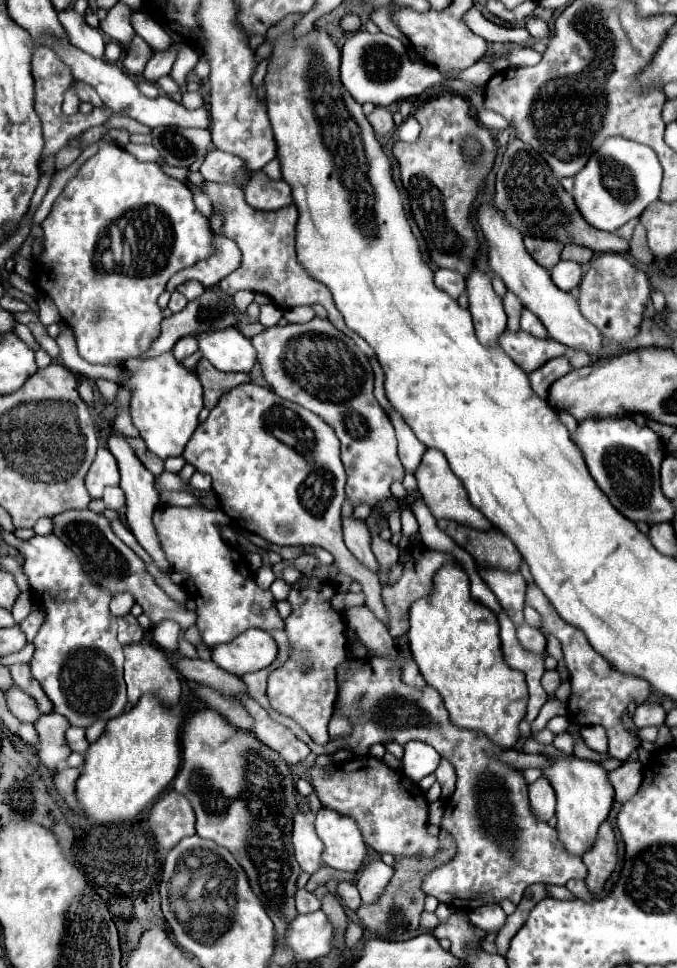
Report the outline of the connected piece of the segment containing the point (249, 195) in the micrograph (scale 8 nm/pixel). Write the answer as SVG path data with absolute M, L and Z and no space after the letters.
M255 171L251 175L249 183L243 187L243 193L245 193L245 201L253 209L261 209L261 211L275 211L291 203L289 185L283 179L271 181L261 171Z

